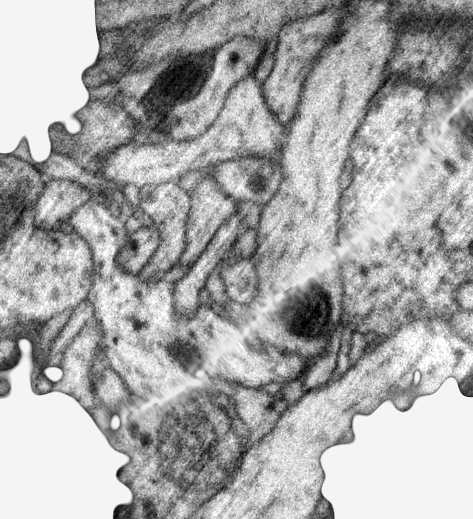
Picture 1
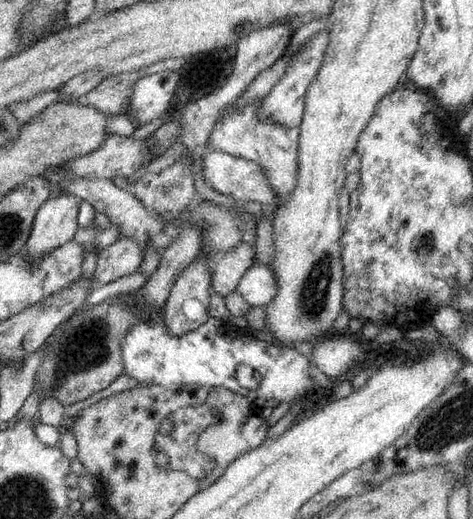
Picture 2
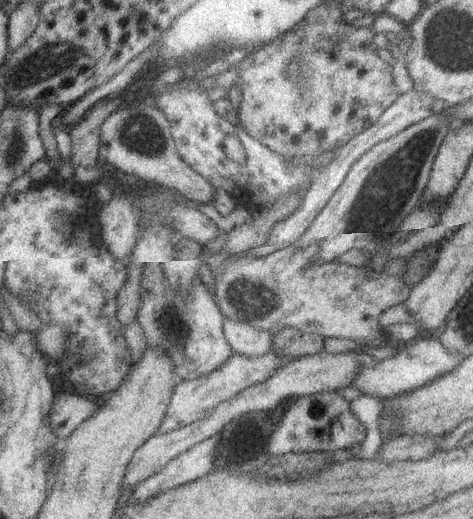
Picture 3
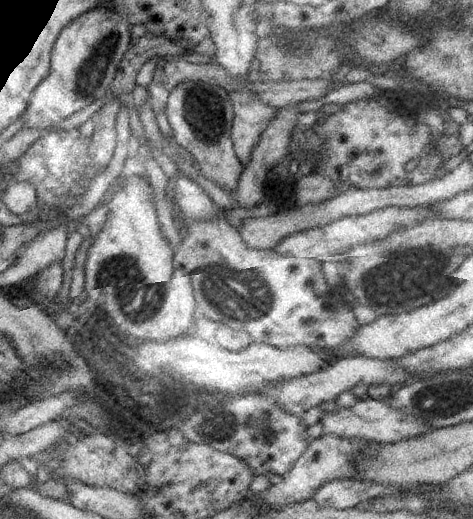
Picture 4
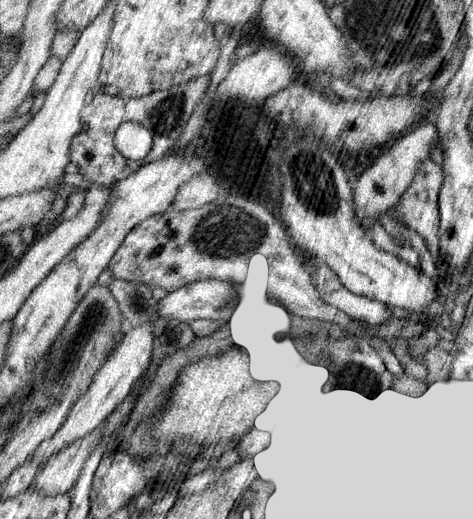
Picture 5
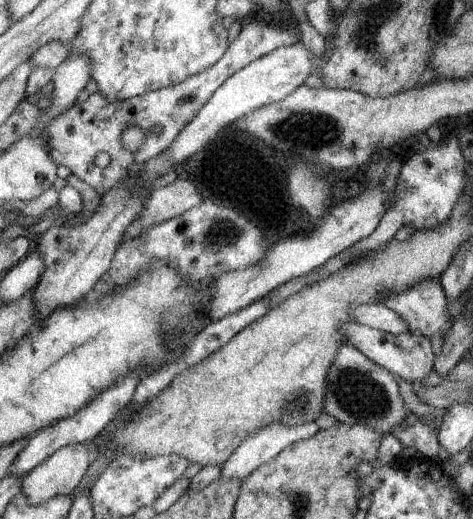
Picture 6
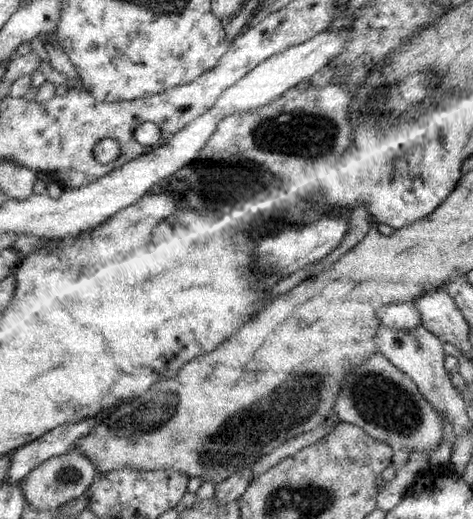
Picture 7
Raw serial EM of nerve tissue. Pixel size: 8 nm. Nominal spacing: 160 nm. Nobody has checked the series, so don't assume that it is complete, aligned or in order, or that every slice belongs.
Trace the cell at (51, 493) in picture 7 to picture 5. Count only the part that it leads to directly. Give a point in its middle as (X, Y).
(61, 473)

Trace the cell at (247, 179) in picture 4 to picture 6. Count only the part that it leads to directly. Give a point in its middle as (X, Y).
(261, 448)

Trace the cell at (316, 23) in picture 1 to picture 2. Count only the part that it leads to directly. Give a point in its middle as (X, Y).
(285, 107)

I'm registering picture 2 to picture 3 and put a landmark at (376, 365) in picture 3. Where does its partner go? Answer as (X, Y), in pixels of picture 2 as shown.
(92, 174)

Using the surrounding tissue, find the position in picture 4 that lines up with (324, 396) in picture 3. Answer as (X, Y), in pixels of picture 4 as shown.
(262, 415)

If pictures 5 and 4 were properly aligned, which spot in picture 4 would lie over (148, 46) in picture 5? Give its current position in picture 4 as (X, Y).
(191, 487)

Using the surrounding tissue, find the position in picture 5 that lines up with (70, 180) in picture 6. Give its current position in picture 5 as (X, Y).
(70, 181)

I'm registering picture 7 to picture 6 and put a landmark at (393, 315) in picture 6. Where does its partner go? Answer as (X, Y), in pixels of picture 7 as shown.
(394, 306)

